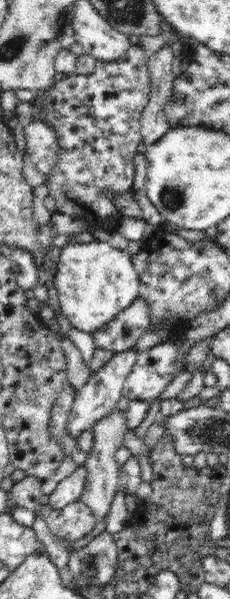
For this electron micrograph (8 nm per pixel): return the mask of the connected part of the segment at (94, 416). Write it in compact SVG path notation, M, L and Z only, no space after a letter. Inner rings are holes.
M135 348L130 350L115 353L112 358L105 363L97 371L91 371L92 376L89 381L76 392L73 406L71 408L71 414L69 414L68 420L68 432L77 438L81 432L90 430L90 427L97 423L104 415L109 414L111 410L114 410L117 406L119 398L122 398L122 391L131 373L131 370L135 364L137 364L137 358L139 351Z

